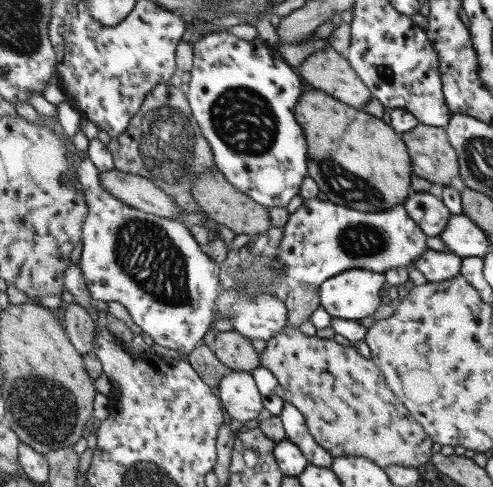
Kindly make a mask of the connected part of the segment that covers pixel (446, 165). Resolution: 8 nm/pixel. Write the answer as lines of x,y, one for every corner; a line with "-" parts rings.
418,122
401,138
407,148
411,174
437,187
449,186
451,178
458,175
457,153
451,148
444,127

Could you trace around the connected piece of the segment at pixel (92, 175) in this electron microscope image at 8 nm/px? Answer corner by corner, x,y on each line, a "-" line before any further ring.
91,159
83,160
78,170
80,183
90,208
83,228
80,266
88,289
95,300
121,303
128,310
133,322
142,330
143,335
148,335
161,347
178,350
186,355
203,343
211,323
215,324
221,318
227,318
233,324
233,330
239,331
248,340
261,339
268,342
287,327
289,309
282,298
269,293
251,298
245,292
238,292
236,289
227,290
221,286
220,264
211,259
207,253
203,253
199,242
195,240
195,236
185,224
142,212
141,209
132,208
131,205
118,200
117,196
109,192
107,188
103,188
101,170
93,164

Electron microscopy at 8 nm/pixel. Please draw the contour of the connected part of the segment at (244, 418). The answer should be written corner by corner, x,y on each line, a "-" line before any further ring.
232,371
223,377
217,390
231,419
243,423
266,414
263,395
251,372

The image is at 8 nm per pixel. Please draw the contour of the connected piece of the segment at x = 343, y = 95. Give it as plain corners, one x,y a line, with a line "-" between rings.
331,47
311,53
298,71
314,89
353,108
362,110
372,98
346,57

